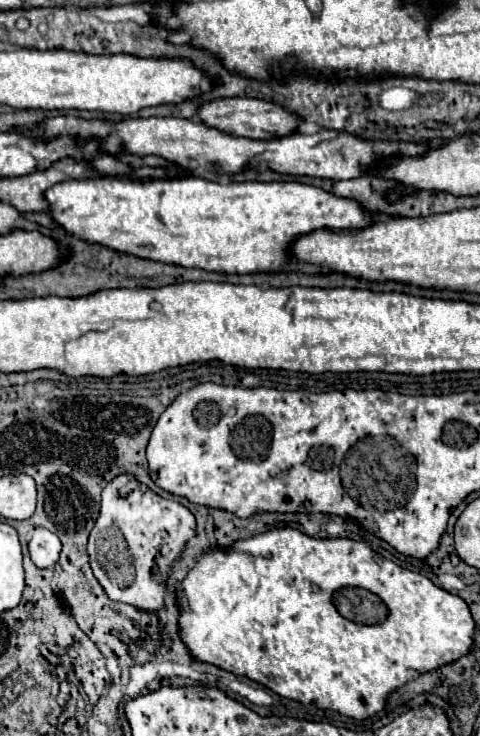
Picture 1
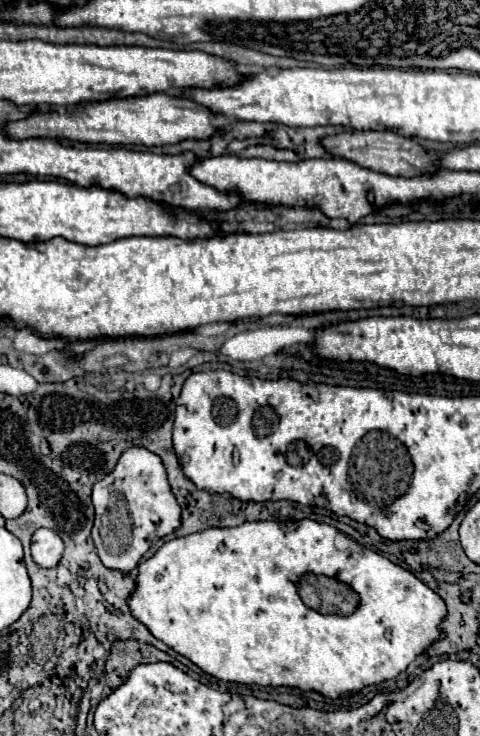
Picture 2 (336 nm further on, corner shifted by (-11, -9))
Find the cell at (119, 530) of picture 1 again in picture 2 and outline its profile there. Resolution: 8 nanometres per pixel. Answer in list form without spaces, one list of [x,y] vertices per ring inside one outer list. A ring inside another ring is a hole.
[[[132,446],[124,450],[120,460],[116,462],[116,468],[92,486],[92,504],[96,510],[92,540],[94,540],[94,546],[98,550],[102,564],[112,570],[130,572],[156,540],[174,532],[180,526],[180,506],[176,504],[176,498],[172,496],[172,490],[166,478],[166,468],[160,456],[140,446]]]

